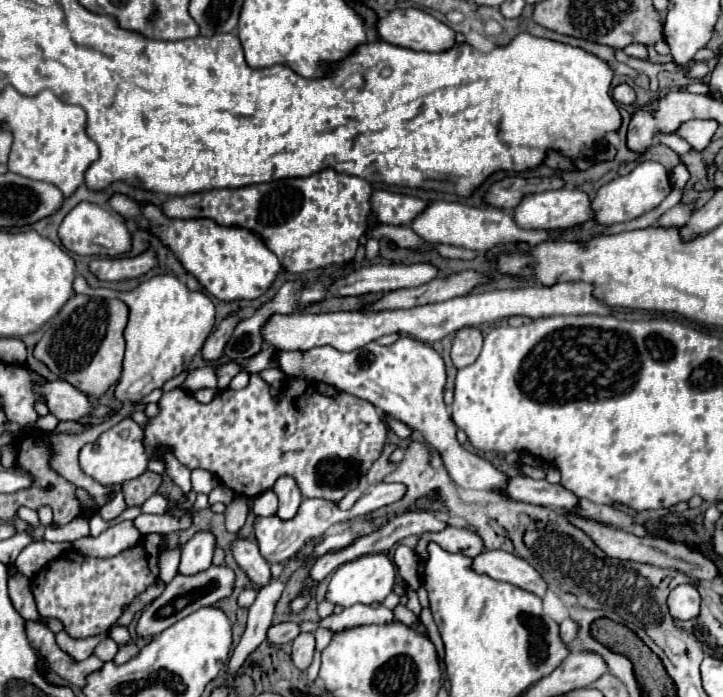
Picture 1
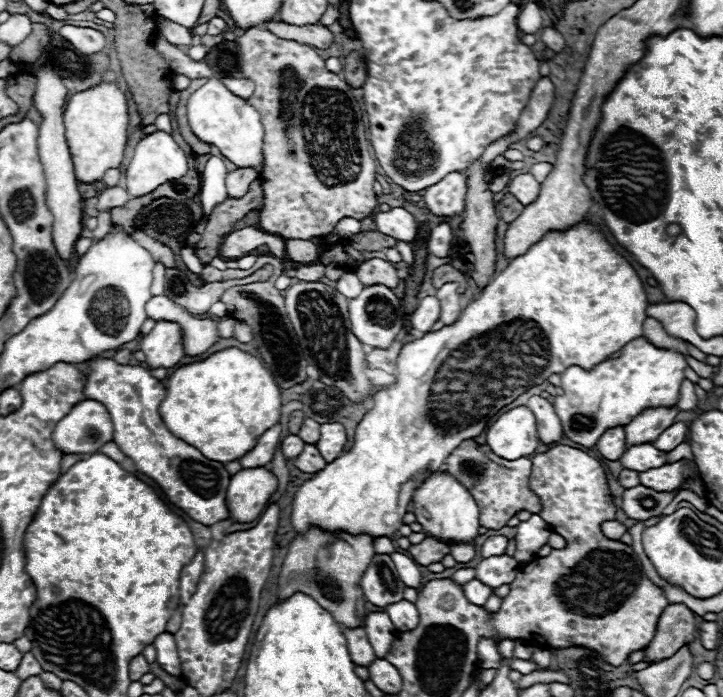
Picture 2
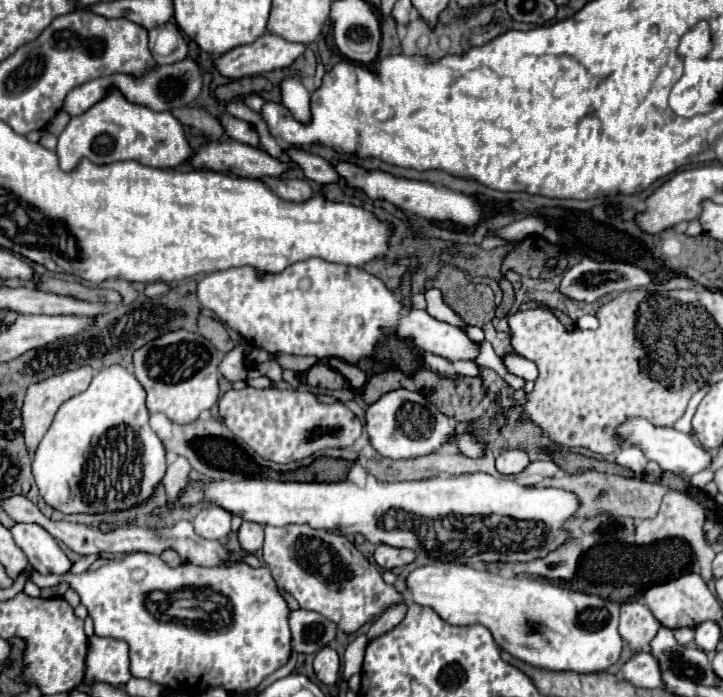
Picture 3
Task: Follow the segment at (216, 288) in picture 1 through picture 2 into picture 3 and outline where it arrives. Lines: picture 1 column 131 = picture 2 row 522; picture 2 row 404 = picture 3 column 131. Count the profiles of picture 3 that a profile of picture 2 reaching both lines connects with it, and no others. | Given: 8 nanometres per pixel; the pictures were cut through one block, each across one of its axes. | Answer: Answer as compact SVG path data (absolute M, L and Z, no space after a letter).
M110 92L104 100L94 104L90 110L86 110L80 116L74 116L70 124L64 128L64 132L58 136L56 146L58 162L64 172L72 172L82 158L88 158L92 164L112 164L118 160L138 160L142 164L148 164L152 168L176 168L182 162L188 162L192 158L192 148L184 136L182 124L170 114L170 112L154 112L146 106L130 104L124 100L118 92Z

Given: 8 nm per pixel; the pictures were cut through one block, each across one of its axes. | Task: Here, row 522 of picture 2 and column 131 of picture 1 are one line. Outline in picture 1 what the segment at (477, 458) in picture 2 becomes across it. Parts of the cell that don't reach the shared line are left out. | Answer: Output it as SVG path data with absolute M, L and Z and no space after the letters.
M144 472L142 476L128 480L126 484L122 484L124 490L124 498L128 506L140 506L144 504L160 486L160 476L156 472Z

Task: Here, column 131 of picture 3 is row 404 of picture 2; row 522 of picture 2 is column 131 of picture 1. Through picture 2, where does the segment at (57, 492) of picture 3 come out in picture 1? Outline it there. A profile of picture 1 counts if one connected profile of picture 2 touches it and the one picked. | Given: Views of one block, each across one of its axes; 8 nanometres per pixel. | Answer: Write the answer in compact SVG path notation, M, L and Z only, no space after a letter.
M158 274L132 292L116 292L103 287L92 289L81 275L75 278L73 288L77 294L122 298L130 308L130 320L124 330L124 370L114 392L120 402L136 402L154 388L160 388L166 380L184 372L216 322L212 300L200 290L188 290L188 286L172 274Z

